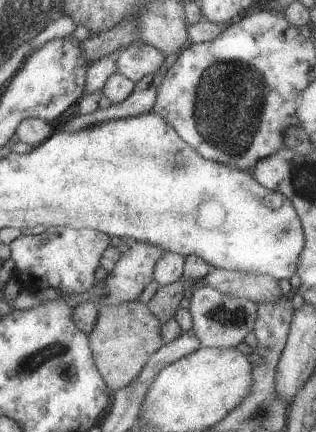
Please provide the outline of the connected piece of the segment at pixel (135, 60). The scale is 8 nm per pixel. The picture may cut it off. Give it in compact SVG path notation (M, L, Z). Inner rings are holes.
M132 43L120 50L116 66L117 72L137 83L147 74L154 75L161 70L166 58L164 53L146 43Z

